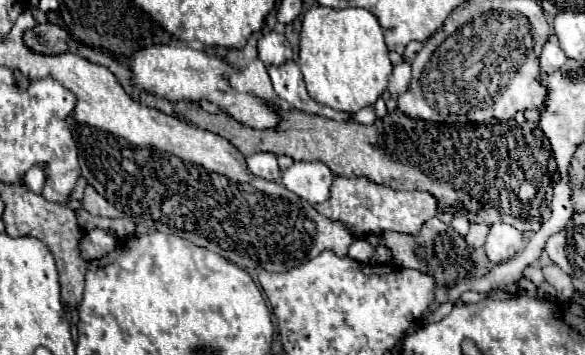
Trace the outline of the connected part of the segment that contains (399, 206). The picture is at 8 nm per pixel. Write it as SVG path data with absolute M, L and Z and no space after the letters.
M343 176L333 178L329 200L323 204L317 204L315 210L325 218L329 218L331 222L343 222L357 236L371 236L381 232L399 232L399 234L417 236L421 226L429 218L437 216L443 222L451 222L453 218L453 214L439 216L435 198L429 192L419 192L419 190L399 192L399 190L369 182L365 178L343 178Z

